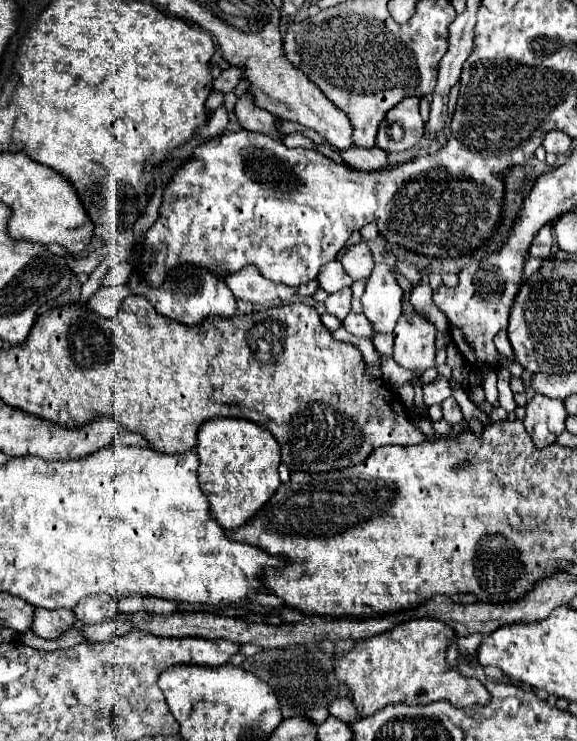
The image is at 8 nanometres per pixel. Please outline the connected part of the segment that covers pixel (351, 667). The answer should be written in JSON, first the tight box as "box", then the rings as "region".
{"box":[334,618,490,718],"region":[[[414,618],[408,622],[402,622],[394,626],[392,630],[386,630],[384,634],[376,634],[366,640],[358,640],[356,646],[348,652],[342,652],[342,656],[334,658],[334,676],[340,684],[346,684],[352,694],[352,702],[358,710],[358,716],[366,718],[374,712],[390,706],[390,704],[408,704],[408,706],[424,706],[432,702],[446,700],[456,708],[466,708],[472,704],[488,704],[490,694],[484,688],[484,684],[476,678],[466,678],[460,672],[452,670],[446,664],[444,658],[444,646],[448,644],[448,638],[454,634],[454,630],[434,618]]]}

